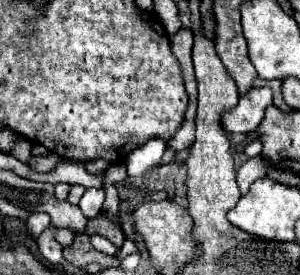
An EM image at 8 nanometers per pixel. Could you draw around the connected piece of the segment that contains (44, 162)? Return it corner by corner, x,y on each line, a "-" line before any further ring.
50,152
50,154
38,156
38,158
32,156
30,162
28,162
28,166
30,166
32,170
36,170
36,172
50,172
50,170
54,170
60,162
62,162
62,158
60,158
58,154
54,154
54,152

